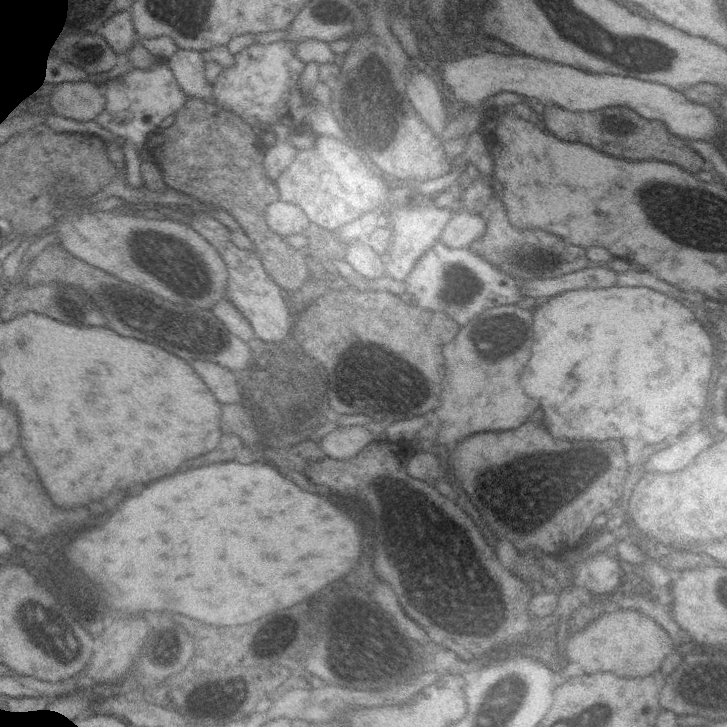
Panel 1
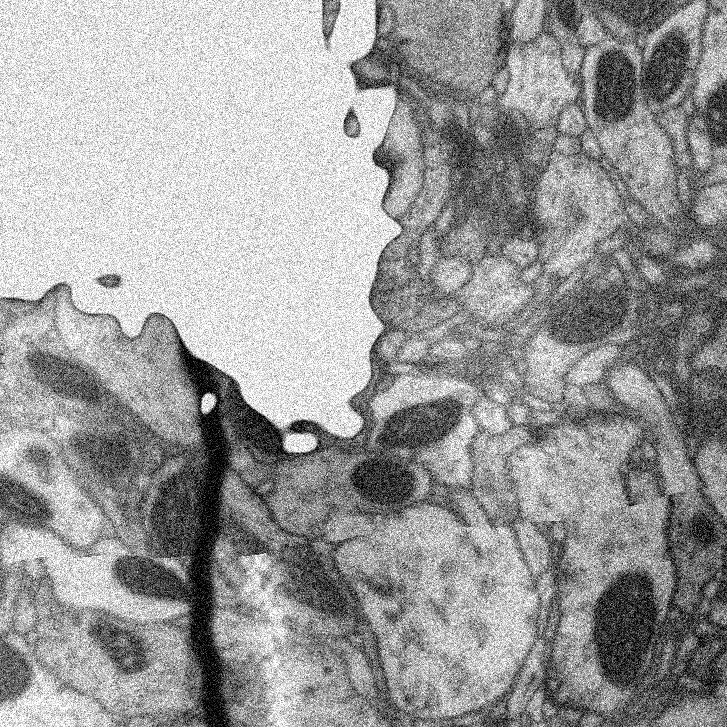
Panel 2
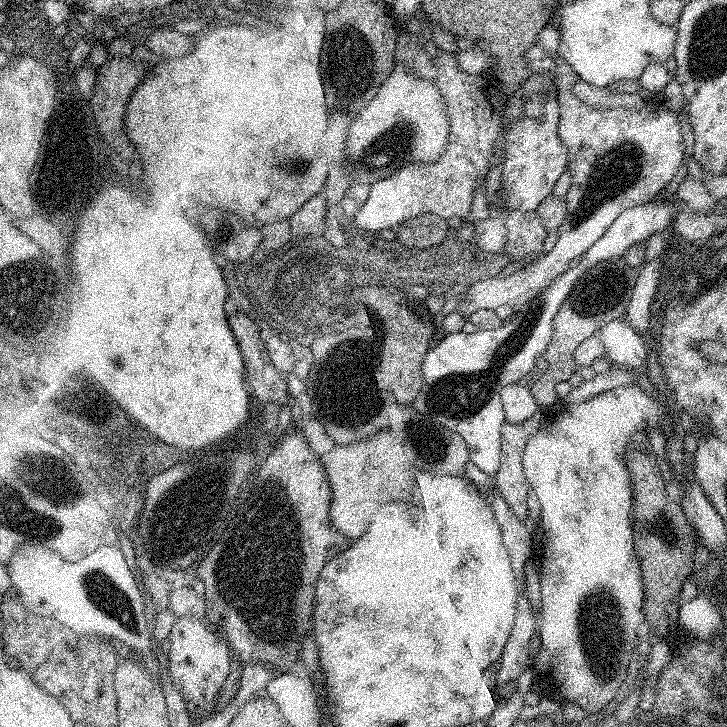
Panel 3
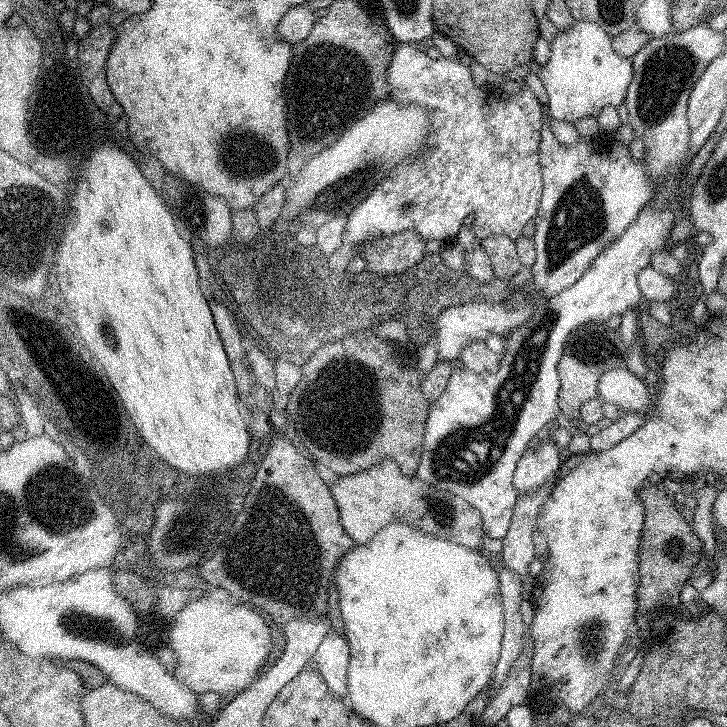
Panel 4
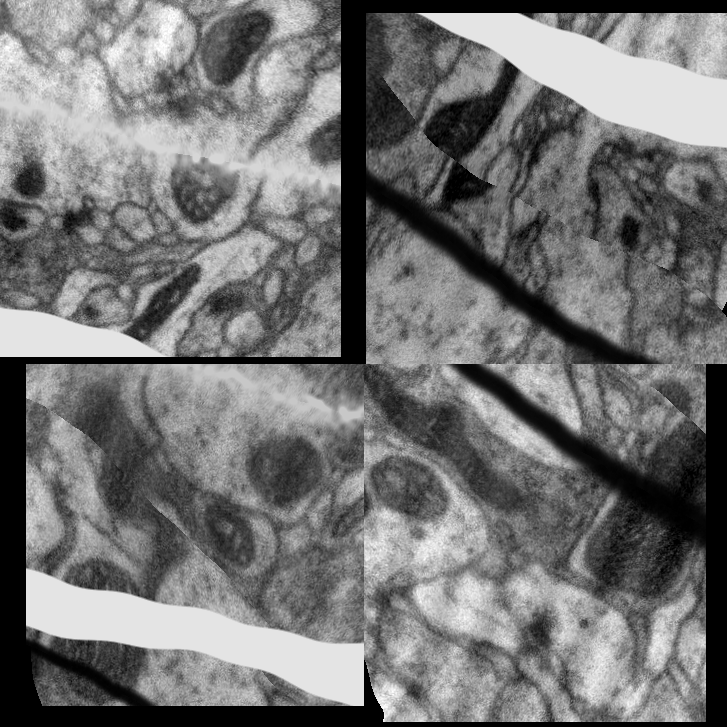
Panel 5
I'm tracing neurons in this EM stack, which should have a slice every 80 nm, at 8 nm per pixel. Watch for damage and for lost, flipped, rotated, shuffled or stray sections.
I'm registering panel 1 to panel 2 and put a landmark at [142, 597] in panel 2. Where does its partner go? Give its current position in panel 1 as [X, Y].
[525, 701]

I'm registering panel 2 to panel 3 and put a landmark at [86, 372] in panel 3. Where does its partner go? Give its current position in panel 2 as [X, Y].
[82, 368]

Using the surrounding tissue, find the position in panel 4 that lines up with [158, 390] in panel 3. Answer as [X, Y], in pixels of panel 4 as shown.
[155, 386]

